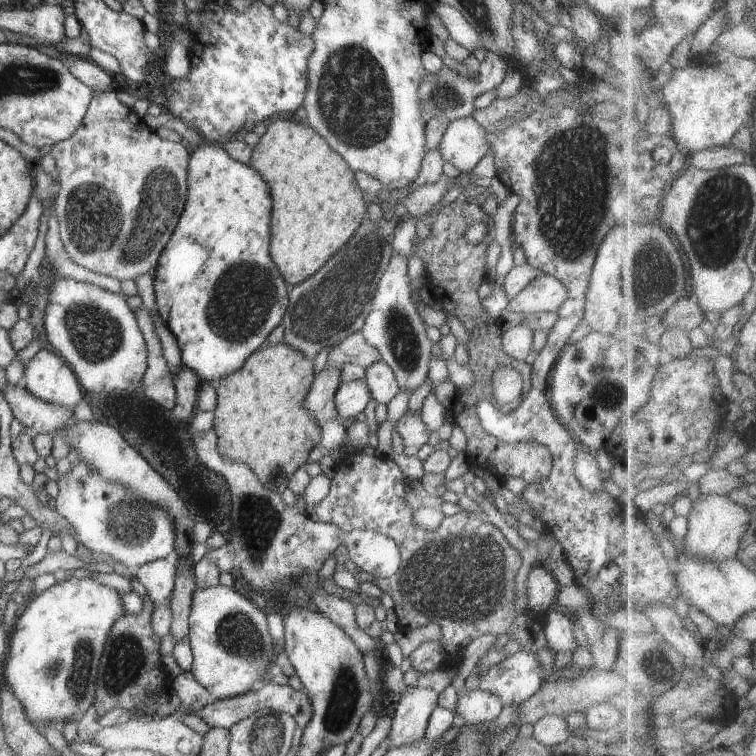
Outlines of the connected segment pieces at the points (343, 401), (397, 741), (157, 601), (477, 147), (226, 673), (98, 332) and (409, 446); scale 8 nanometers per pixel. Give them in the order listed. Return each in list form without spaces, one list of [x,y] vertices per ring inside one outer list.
[[[364,379],[343,382],[335,395],[335,404],[339,417],[346,423],[355,420],[356,416],[366,410],[372,398]]]
[[[409,688],[393,715],[394,720],[388,735],[392,739],[389,750],[425,739],[430,716],[439,706],[439,696],[432,688]]]
[[[171,558],[157,559],[134,571],[137,580],[148,590],[155,608],[168,603],[175,586],[175,562]]]
[[[472,117],[449,122],[440,147],[445,163],[453,164],[461,174],[470,174],[488,152],[488,132]]]
[[[234,587],[197,588],[189,615],[189,639],[194,656],[190,673],[215,700],[257,690],[260,682],[270,682],[277,671],[267,615]]]
[[[47,255],[42,260],[42,265],[48,265],[55,274],[55,280],[51,283],[49,304],[44,316],[47,340],[74,372],[83,391],[95,391],[98,394],[114,391],[128,393],[139,391],[147,370],[149,355],[135,314],[126,303],[126,296],[115,294],[95,284],[63,278],[58,274]]]
[[[409,410],[404,415],[399,416],[399,419],[396,431],[404,439],[405,450],[403,455],[416,455],[428,443],[431,432],[421,420],[420,411],[416,416]]]

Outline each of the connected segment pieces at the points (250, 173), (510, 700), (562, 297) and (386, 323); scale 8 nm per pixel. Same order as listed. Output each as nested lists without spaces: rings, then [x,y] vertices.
[[[201,144],[190,156],[187,169],[187,202],[183,207],[182,220],[178,220],[178,226],[172,234],[172,238],[163,249],[157,266],[152,272],[154,290],[159,316],[178,341],[182,353],[182,364],[194,373],[198,374],[201,382],[215,385],[222,377],[232,375],[246,363],[246,360],[264,344],[272,331],[281,324],[289,306],[289,290],[283,275],[276,268],[276,264],[270,258],[270,218],[272,209],[271,193],[268,184],[262,176],[249,165],[241,164],[223,150],[223,146],[216,144]]]
[[[521,651],[482,675],[475,671],[466,687],[496,694],[504,705],[518,705],[536,695],[545,681],[537,654]]]
[[[544,273],[510,300],[505,316],[512,311],[524,315],[557,313],[568,300],[569,291],[565,283]]]
[[[396,254],[390,260],[387,272],[382,276],[361,334],[367,344],[375,347],[381,360],[393,369],[399,388],[414,394],[429,378],[430,358],[433,343],[426,334],[426,326],[413,302],[407,274],[408,257]]]

